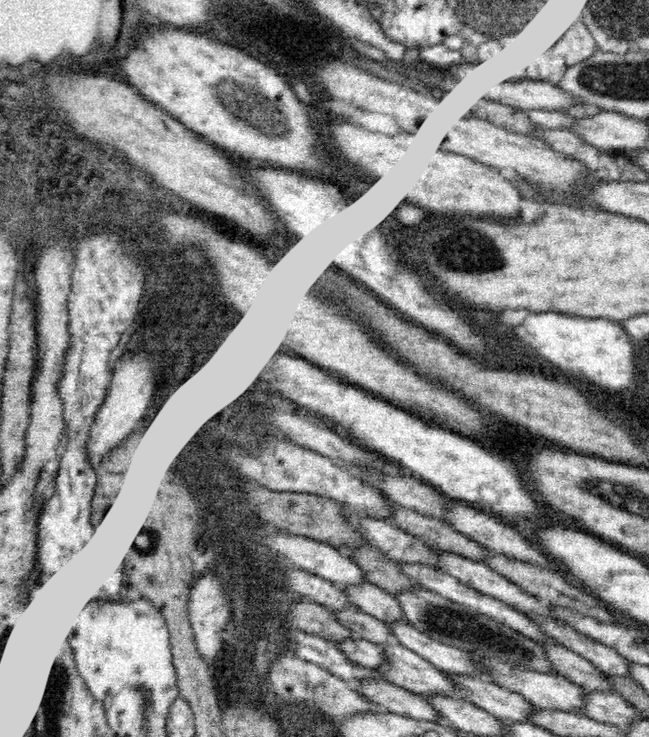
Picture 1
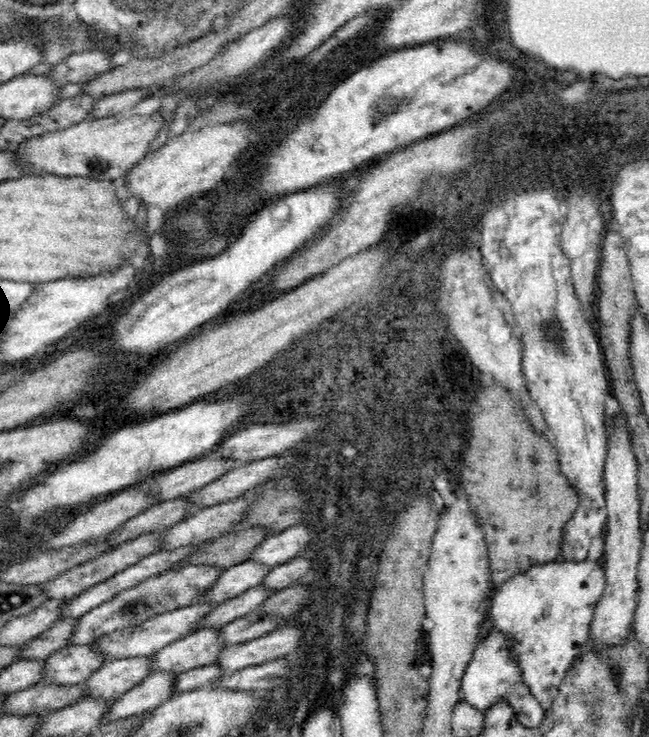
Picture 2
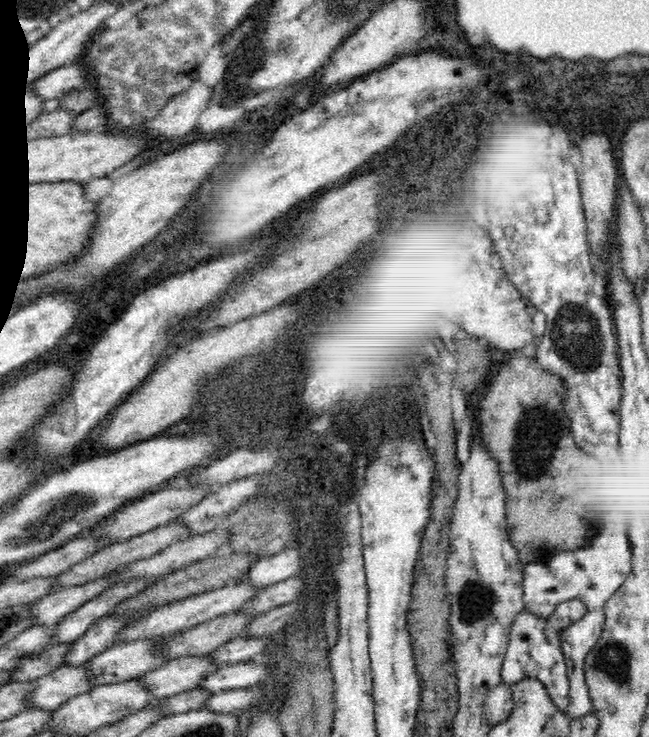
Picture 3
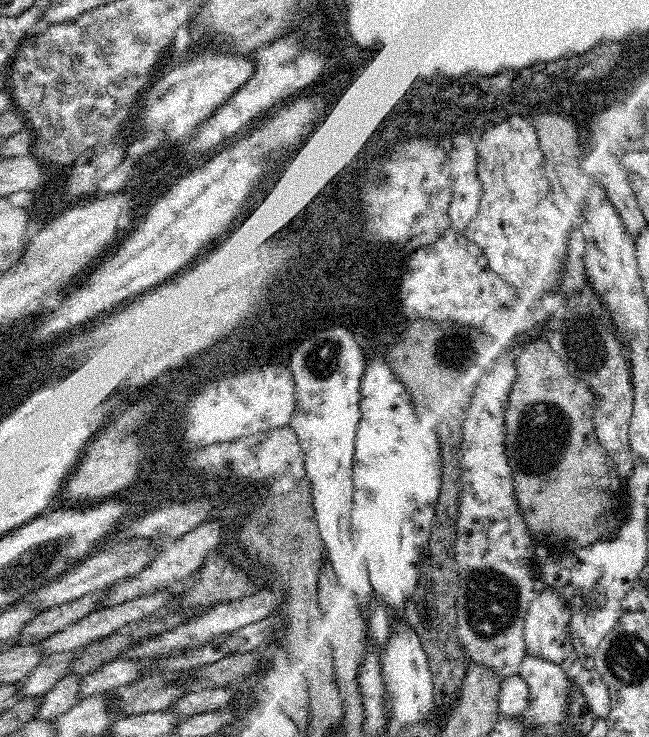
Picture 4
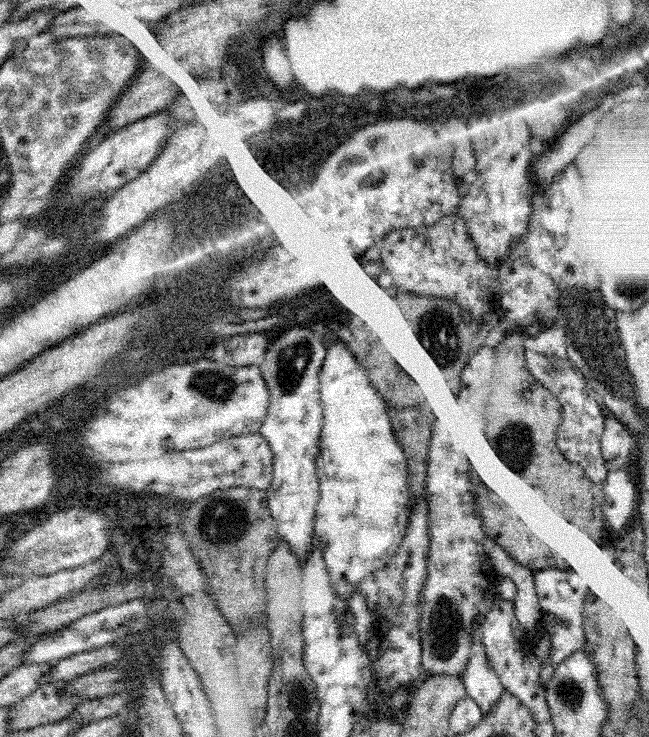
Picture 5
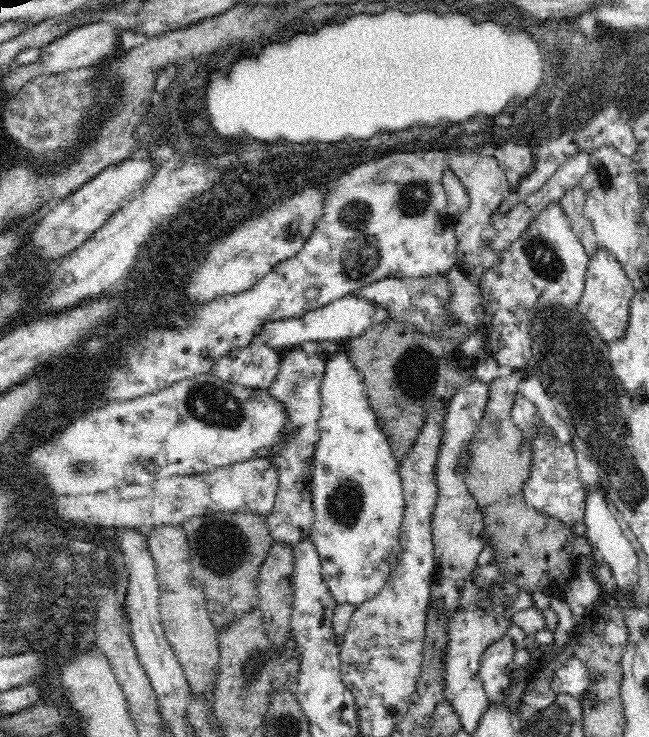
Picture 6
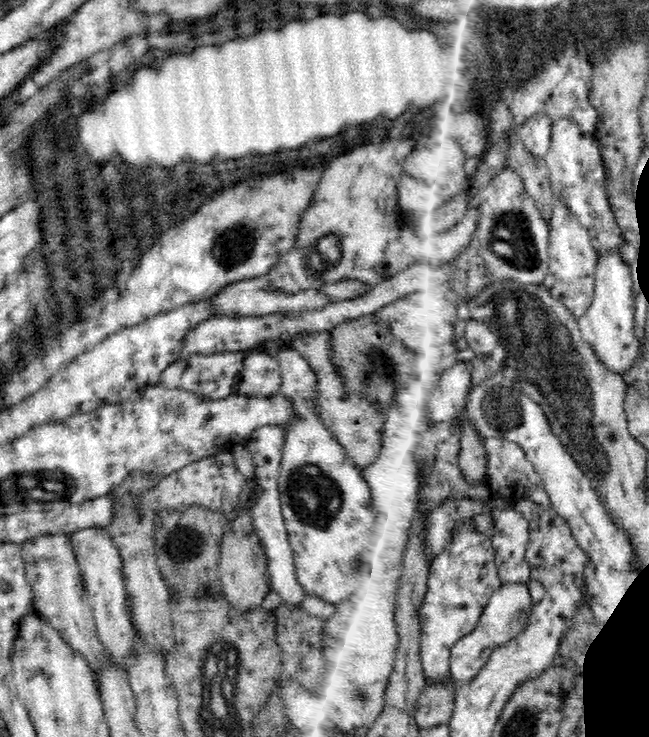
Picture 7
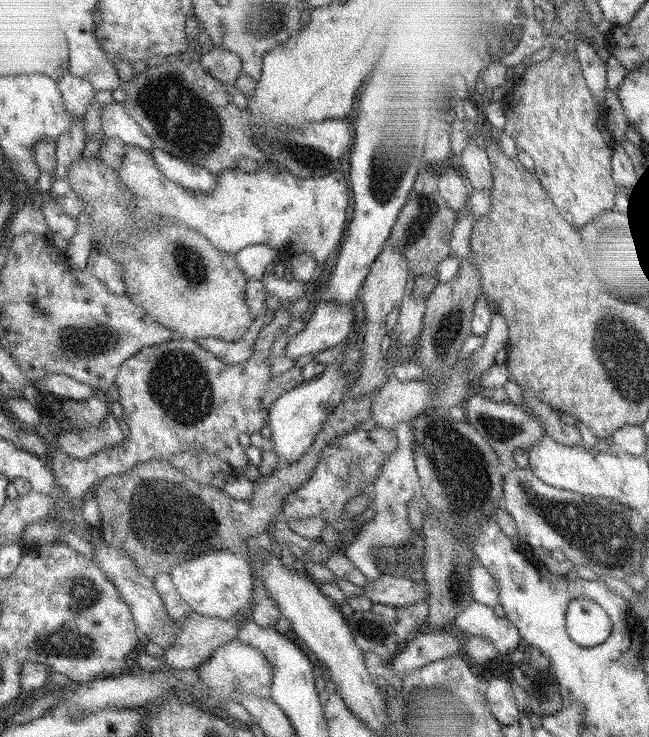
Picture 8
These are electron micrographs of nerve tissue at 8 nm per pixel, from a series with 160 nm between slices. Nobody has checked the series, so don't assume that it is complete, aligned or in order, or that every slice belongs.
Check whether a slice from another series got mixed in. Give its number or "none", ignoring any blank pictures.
8

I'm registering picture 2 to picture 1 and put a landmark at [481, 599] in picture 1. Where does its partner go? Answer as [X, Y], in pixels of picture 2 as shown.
[176, 559]

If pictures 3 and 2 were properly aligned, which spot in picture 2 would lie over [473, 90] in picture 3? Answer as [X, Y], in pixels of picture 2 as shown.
[459, 98]

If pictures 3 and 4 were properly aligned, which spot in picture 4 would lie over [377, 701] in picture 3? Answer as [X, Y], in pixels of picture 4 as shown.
[397, 705]

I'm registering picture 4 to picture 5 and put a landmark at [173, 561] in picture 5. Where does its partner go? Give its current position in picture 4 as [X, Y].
[221, 563]

